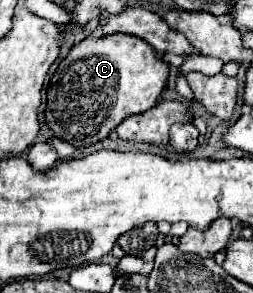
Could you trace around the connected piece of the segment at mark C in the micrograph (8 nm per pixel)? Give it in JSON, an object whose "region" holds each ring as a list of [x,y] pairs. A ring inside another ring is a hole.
{"region":[[[115,33],[107,37],[85,37],[59,63],[47,87],[45,125],[73,147],[95,145],[129,115],[143,113],[157,103],[169,77],[169,65],[157,59],[155,49],[143,39]]]}

